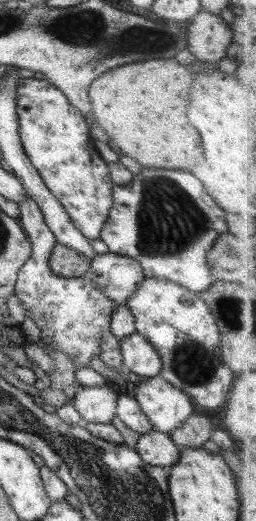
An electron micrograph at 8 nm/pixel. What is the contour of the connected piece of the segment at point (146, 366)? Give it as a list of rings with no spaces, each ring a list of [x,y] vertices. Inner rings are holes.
[[[128,334],[119,342],[123,366],[138,376],[155,377],[162,370],[162,361],[156,349],[140,334]]]

